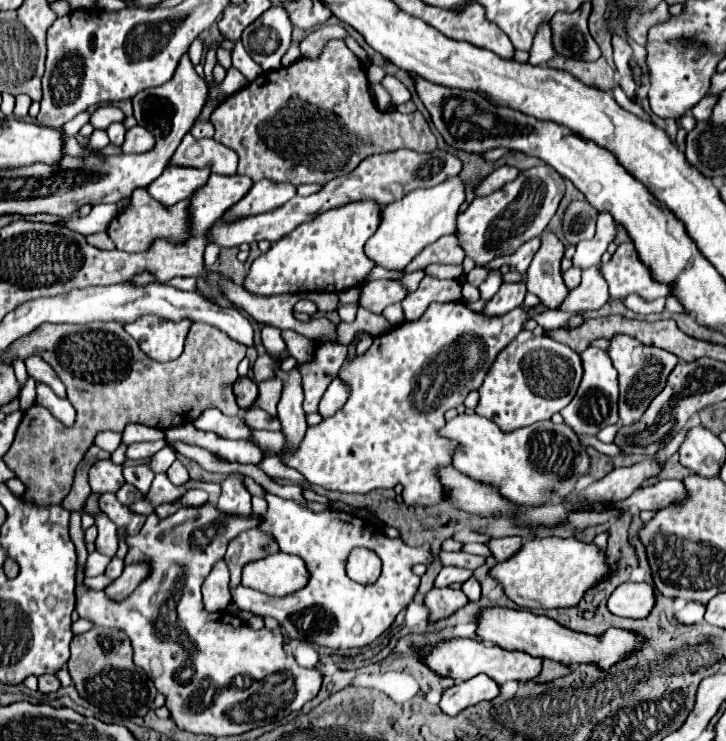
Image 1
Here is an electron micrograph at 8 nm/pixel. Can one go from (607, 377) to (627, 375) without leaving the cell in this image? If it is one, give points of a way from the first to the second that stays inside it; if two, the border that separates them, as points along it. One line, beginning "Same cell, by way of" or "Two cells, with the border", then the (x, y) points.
Two cells, with the border (606, 349), (608, 355), (610, 356), (610, 359), (612, 359), (612, 363), (614, 364), (616, 371), (618, 372), (618, 413), (620, 424)

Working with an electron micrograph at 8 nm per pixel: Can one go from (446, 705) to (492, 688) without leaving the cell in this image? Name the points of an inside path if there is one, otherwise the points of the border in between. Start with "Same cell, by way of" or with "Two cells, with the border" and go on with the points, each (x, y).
Same cell, by way of (469, 689)

